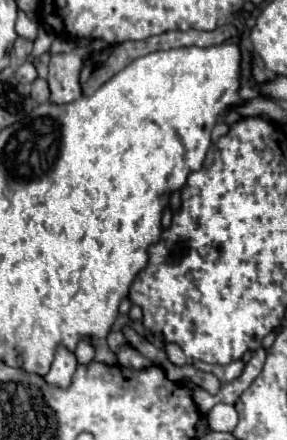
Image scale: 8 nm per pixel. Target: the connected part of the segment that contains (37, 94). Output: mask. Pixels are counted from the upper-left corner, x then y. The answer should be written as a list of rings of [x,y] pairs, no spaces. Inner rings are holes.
[[[36,78],[36,80],[32,82],[32,92],[30,92],[30,96],[32,96],[32,100],[34,100],[34,102],[38,102],[38,104],[48,102],[48,98],[50,98],[48,82],[46,82],[44,78]]]

